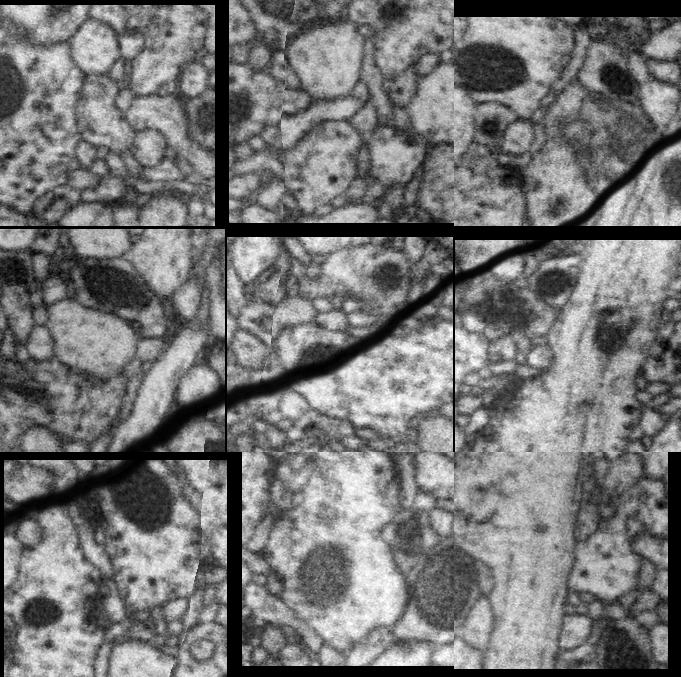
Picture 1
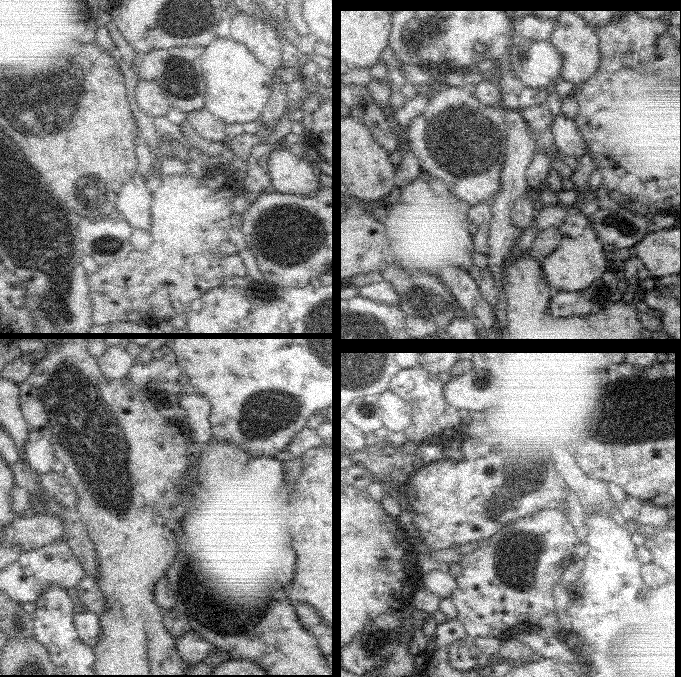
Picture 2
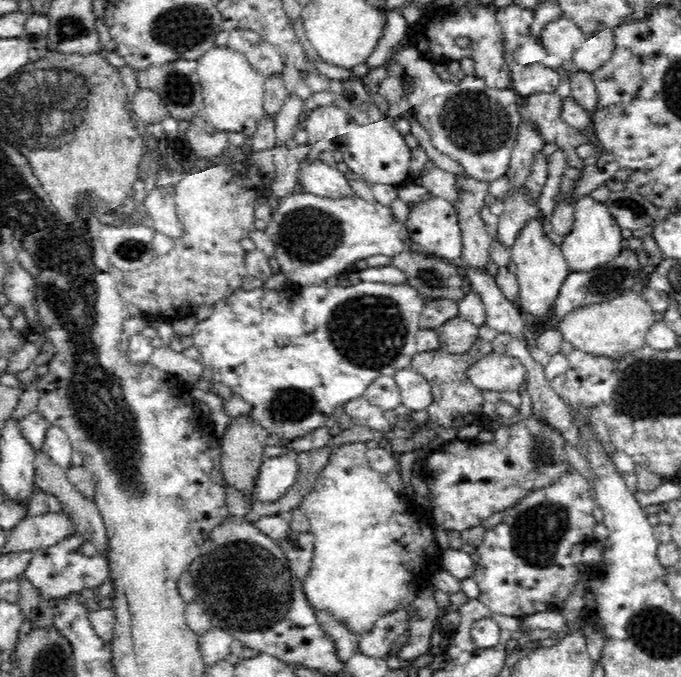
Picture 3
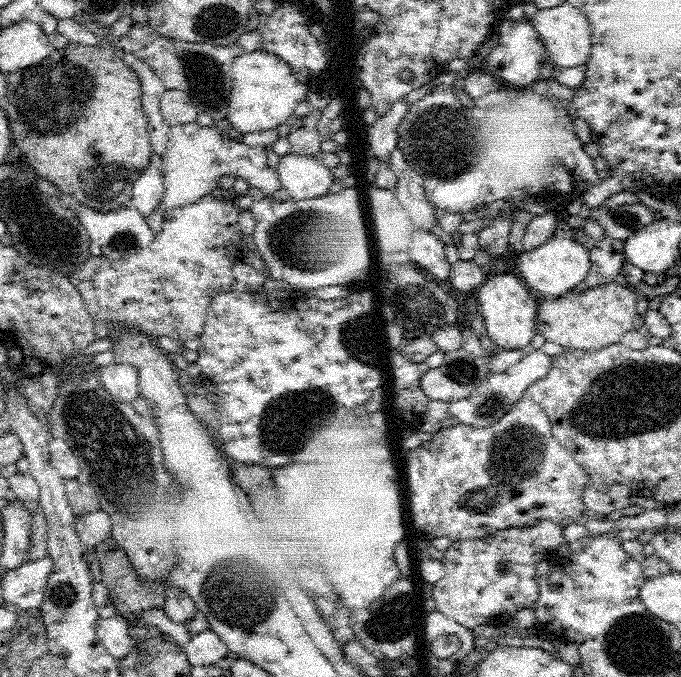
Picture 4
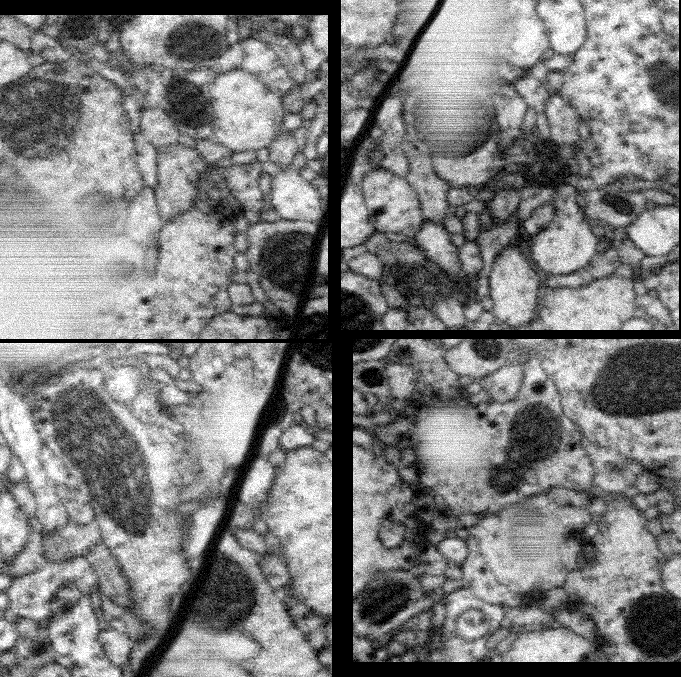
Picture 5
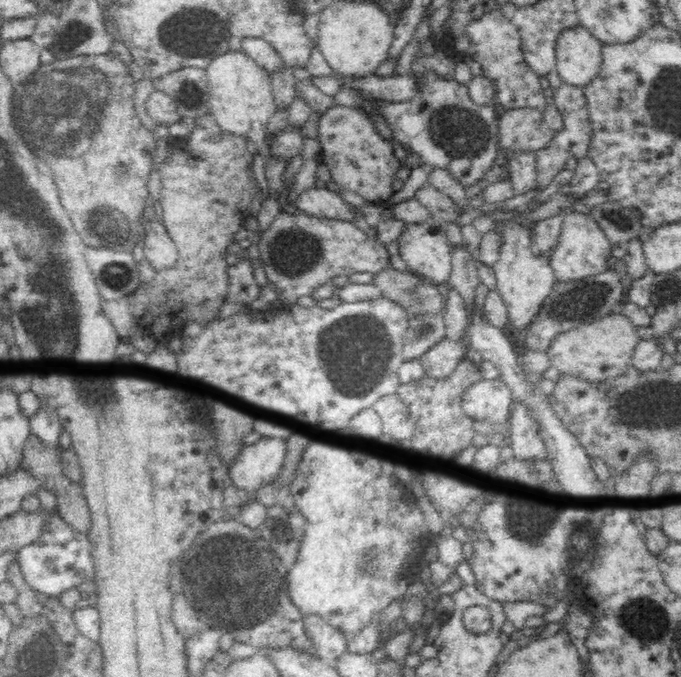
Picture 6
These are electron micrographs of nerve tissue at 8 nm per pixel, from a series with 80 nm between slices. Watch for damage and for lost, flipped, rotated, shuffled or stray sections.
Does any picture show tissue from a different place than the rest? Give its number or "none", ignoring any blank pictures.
none

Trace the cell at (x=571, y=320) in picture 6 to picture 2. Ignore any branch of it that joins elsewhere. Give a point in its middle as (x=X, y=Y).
(x=609, y=289)

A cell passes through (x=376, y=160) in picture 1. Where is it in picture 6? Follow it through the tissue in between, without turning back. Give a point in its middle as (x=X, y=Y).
(x=290, y=144)

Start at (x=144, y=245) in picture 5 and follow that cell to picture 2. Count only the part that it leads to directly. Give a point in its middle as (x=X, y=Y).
(x=135, y=201)

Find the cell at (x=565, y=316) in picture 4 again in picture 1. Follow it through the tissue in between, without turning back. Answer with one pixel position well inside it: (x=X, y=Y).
(x=93, y=343)

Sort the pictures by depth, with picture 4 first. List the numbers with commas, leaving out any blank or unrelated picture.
4, 5, 2, 3, 6, 1

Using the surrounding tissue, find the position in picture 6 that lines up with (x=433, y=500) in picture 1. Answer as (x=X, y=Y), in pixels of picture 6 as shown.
(x=256, y=489)

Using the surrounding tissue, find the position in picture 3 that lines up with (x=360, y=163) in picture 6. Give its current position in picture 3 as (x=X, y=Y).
(x=374, y=147)

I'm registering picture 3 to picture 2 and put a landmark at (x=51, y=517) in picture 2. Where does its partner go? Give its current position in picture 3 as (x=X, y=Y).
(x=72, y=514)

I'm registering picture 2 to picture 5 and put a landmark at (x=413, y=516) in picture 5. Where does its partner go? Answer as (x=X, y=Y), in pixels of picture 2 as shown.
(x=404, y=550)

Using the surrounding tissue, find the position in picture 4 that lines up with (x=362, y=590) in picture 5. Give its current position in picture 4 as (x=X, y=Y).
(x=375, y=608)

